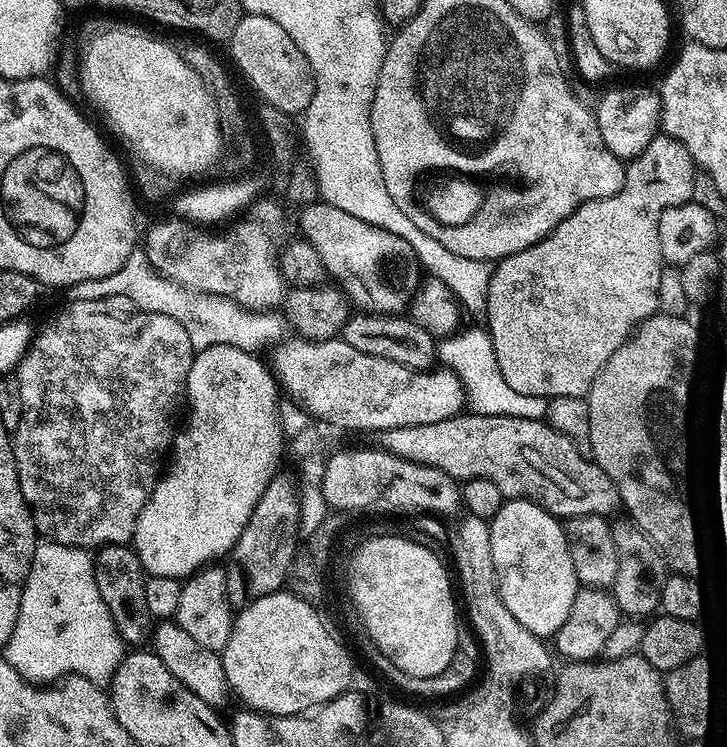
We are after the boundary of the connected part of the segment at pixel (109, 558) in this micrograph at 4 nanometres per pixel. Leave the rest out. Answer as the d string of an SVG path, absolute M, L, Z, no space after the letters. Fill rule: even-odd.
M106 544L95 553L92 561L94 582L98 586L98 594L102 594L102 602L106 602L106 610L114 618L114 626L125 645L136 646L139 640L147 641L154 617L148 612L144 581L146 573L140 565L140 559L128 544Z

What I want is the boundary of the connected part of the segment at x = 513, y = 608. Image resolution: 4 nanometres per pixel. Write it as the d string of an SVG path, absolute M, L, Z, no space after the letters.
M505 499L498 514L493 516L489 523L490 549L501 602L522 627L541 638L555 637L562 622L566 622L570 606L574 606L578 591L578 577L572 564L570 536L567 531L564 533L564 528L560 524L563 523L557 517L549 514L533 500L526 499Z

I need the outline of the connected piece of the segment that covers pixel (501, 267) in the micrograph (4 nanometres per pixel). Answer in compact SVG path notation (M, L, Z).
M663 134L657 135L646 146L646 150L642 150L642 154L633 156L631 160L627 161L622 186L612 196L601 200L586 201L582 206L575 208L565 220L558 222L558 226L554 226L554 230L547 232L538 243L531 244L529 248L523 248L495 261L492 277L489 280L486 329L493 342L494 358L497 360L498 370L511 389L516 390L518 394L540 395L547 398L554 396L587 397L592 379L600 373L602 366L606 366L606 362L614 354L614 350L618 350L624 345L639 325L657 315L660 306L658 278L662 278L666 267L662 258L662 246L658 246L658 218L662 218L662 214L666 210L691 201L697 175L698 169L690 153L677 140L672 140Z

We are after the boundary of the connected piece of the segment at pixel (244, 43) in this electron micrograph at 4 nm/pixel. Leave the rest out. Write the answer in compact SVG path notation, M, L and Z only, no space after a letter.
M241 15L231 34L231 44L231 63L244 63L243 79L265 100L262 101L269 109L283 114L303 114L308 109L308 92L313 89L308 84L310 66L304 63L302 50L294 46L294 38L278 22L265 16Z

